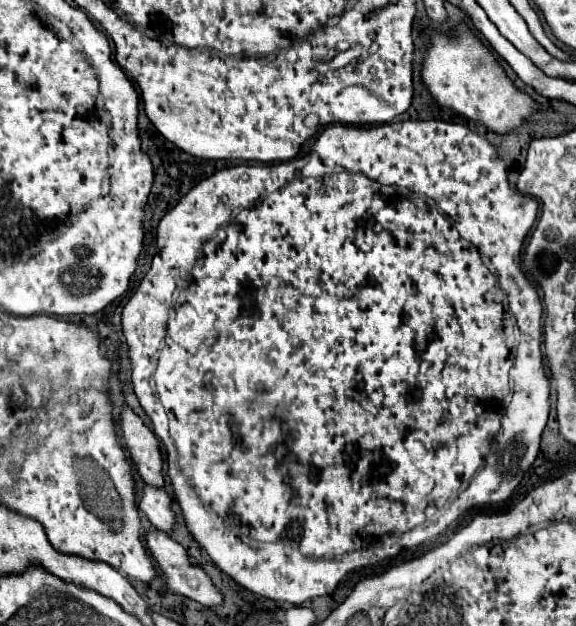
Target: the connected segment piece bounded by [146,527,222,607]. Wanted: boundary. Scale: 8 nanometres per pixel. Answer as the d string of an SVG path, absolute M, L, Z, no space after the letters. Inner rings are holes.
M150 527L146 531L146 547L152 553L154 561L158 563L160 573L164 577L164 583L166 583L166 589L168 591L178 593L178 595L184 595L184 597L190 597L190 599L194 599L194 601L198 601L198 603L202 603L206 607L212 607L212 605L222 603L222 595L212 585L210 577L196 565L196 561L186 553L186 549L178 541L174 541L168 533L158 531L156 527Z

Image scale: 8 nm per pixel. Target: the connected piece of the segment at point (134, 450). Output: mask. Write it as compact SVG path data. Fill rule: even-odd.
M122 405L120 429L122 429L124 447L130 455L130 459L136 463L140 477L154 487L162 487L164 485L164 479L160 473L162 455L160 455L158 439L128 405Z

